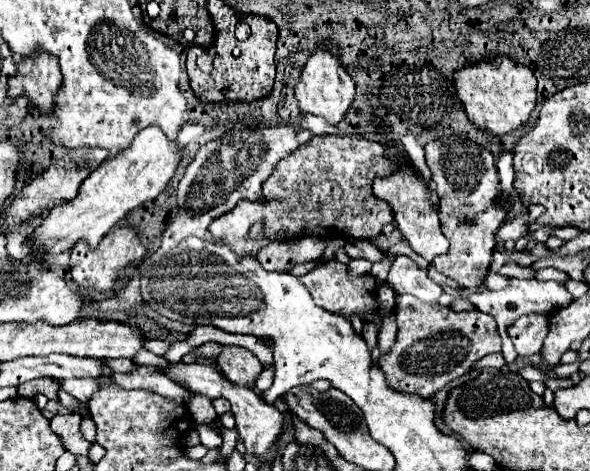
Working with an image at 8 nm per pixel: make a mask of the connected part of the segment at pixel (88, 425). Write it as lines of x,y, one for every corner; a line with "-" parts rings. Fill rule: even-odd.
84,417
82,419
82,425
80,425
80,433
82,433
82,437
86,439
86,441
94,441
94,437
96,437
96,423
90,419
90,417

